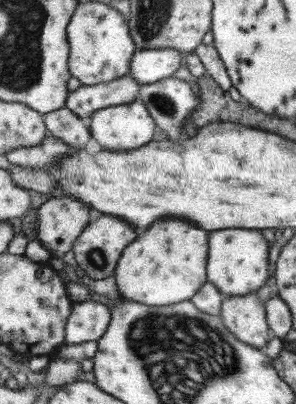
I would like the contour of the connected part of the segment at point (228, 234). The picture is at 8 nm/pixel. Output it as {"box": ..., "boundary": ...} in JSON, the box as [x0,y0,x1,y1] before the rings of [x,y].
{"box":[208,228,271,297],"boundary":[[[231,228],[212,232],[209,238],[208,281],[227,297],[256,292],[271,277],[270,247],[271,244],[263,237],[261,230]]]}

